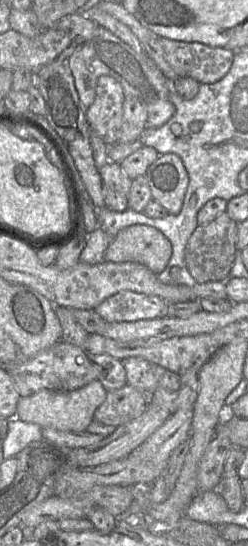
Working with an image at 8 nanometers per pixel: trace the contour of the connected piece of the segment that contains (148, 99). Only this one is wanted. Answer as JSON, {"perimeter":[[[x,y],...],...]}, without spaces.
{"perimeter":[[[99,27],[98,34],[77,48],[67,59],[81,103],[88,108],[95,100],[100,76],[114,77],[122,86],[124,98],[138,98],[148,110],[146,128],[163,126],[175,113],[169,98],[169,80],[145,53],[137,52],[109,30]]]}

